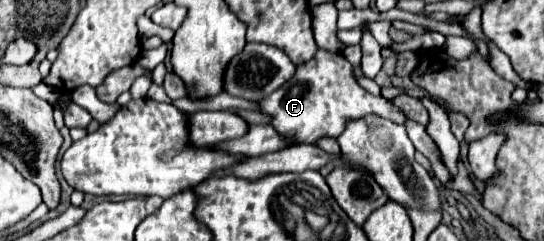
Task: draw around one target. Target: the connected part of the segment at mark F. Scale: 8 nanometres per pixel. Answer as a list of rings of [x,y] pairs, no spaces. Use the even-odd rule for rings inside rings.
[[[319,50],[313,62],[305,62],[305,66],[297,68],[297,74],[277,88],[273,94],[261,98],[259,110],[269,114],[269,126],[275,128],[277,134],[283,134],[293,144],[317,144],[321,138],[337,138],[349,120],[359,120],[365,114],[377,114],[395,124],[405,124],[405,114],[383,96],[373,96],[365,92],[353,72],[351,64],[341,54],[331,54]]]

